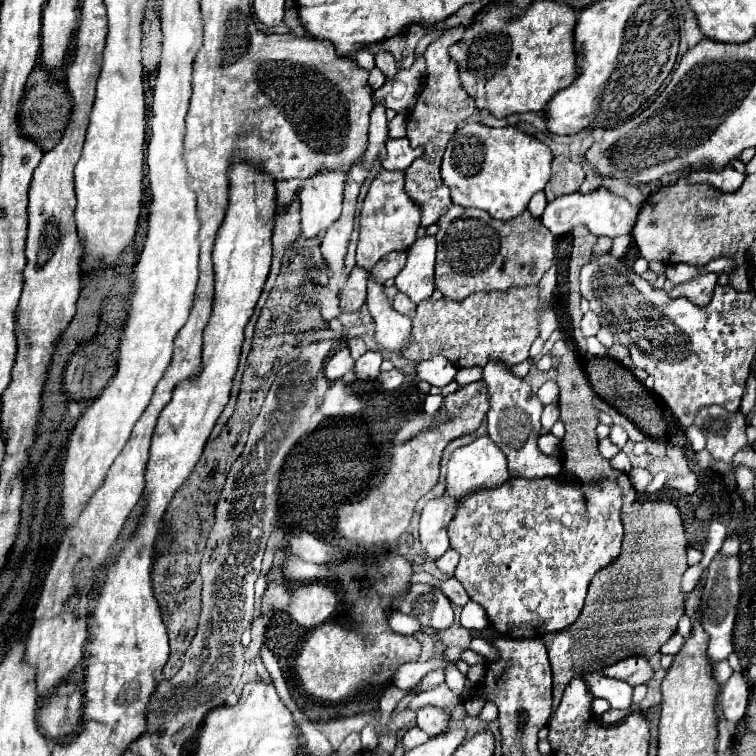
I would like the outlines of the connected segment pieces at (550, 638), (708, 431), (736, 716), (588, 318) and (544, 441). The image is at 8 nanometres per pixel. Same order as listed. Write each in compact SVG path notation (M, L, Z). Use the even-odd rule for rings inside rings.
M626 484L624 490L624 542L620 558L610 562L592 578L578 620L560 632L542 636L554 674L552 712L556 712L562 692L572 678L578 678L586 672L602 672L606 666L612 666L622 658L652 658L676 632L676 624L684 614L680 578L688 568L688 542L680 512L672 502L638 500L638 494L630 484Z
M704 406L694 418L694 426L706 436L706 450L724 462L746 448L746 416L742 412L728 414L720 406Z
M734 672L728 678L728 682L722 684L720 702L722 702L722 710L724 710L724 716L728 722L736 724L744 716L746 704L748 704L748 694L750 694L750 686L742 672Z
M588 311L581 320L581 330L586 337L595 336L602 327L602 321L594 312Z
M540 434L538 448L540 448L540 452L544 452L548 456L556 456L560 452L560 440L552 434Z

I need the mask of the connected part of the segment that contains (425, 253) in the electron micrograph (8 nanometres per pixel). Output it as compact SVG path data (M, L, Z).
M422 236L406 252L406 264L394 278L396 288L404 292L414 304L428 300L434 292L434 262L436 240L434 236Z

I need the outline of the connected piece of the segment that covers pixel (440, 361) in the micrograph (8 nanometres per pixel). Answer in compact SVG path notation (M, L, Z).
M444 356L424 360L418 364L416 370L418 370L420 380L430 382L432 386L440 386L440 388L450 384L456 376L456 366L452 366Z

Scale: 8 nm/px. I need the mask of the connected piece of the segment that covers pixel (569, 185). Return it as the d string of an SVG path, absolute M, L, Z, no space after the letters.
M556 156L552 160L552 178L548 180L548 186L544 188L546 200L556 200L564 194L576 192L580 184L584 182L584 168L578 162L572 162L568 156Z

